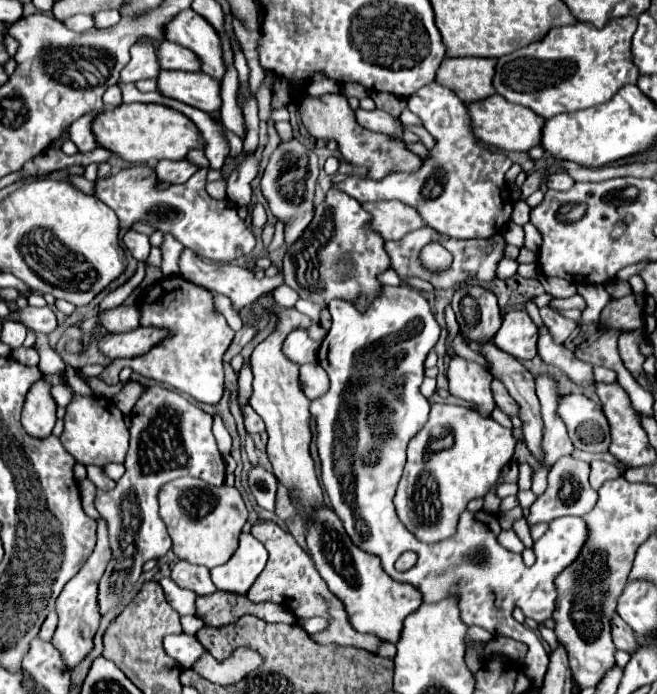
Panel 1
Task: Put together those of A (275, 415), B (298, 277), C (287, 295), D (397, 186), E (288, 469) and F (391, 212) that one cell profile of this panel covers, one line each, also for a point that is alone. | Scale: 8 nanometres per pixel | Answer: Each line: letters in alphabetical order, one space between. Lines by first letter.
A E
B
C
D
F

